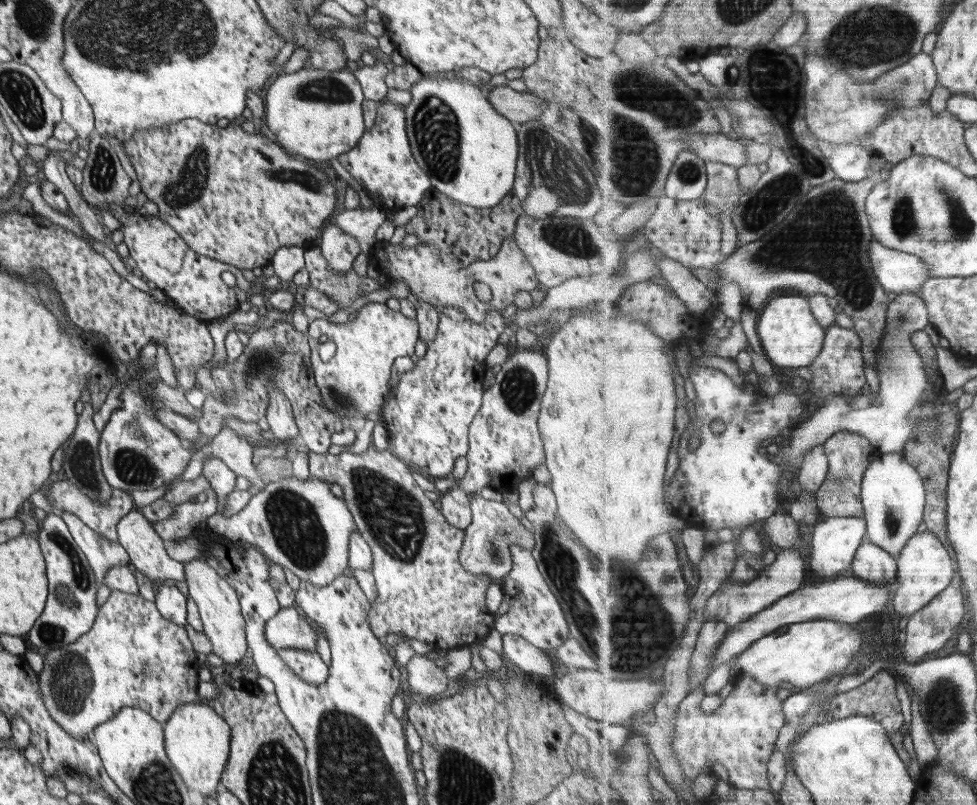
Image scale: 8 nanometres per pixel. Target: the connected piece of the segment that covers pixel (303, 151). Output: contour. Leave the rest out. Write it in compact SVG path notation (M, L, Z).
M303 67L294 73L275 76L268 82L263 98L266 114L261 124L268 126L269 130L275 134L276 142L292 156L308 158L320 164L352 150L364 135L362 102L365 96L361 84L349 69L330 71Z

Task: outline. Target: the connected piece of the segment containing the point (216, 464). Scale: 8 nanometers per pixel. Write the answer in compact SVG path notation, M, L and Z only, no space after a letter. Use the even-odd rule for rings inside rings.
M201 450L204 465L202 465L202 474L211 485L211 492L217 498L218 512L220 506L227 504L227 496L233 492L236 484L236 474L220 459L216 459L213 454L207 455Z

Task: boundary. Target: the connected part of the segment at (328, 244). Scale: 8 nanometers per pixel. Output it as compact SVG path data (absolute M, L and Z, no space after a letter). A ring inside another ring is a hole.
M326 224L326 227L320 234L317 243L321 253L326 258L327 263L335 270L340 272L348 272L353 268L354 259L361 253L360 243L353 236L345 233L336 225Z

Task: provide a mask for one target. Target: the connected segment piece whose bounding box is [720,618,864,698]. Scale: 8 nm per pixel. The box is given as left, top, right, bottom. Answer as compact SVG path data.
M823 618L783 626L756 642L750 650L737 658L732 667L732 677L720 693L728 698L747 676L753 676L762 684L770 686L782 686L784 681L788 681L802 689L811 688L830 675L850 673L854 654L860 650L862 644L864 638L860 636L856 626L850 626L850 622Z

